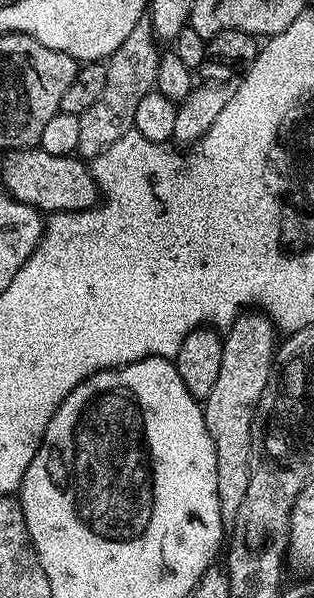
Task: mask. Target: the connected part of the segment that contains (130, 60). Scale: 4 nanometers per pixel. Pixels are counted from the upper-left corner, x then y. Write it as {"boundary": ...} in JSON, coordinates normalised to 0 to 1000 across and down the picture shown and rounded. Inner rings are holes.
{"boundary":[[[455,33],[408,54],[408,67],[369,80],[350,95],[334,99],[338,132],[331,134],[331,154],[280,187],[248,192],[255,201],[255,241],[245,256],[264,266],[296,268],[312,258],[325,258],[369,234],[382,234],[398,224],[417,222],[433,194],[433,174],[459,167],[459,161],[494,149],[490,135],[503,119],[506,84],[490,80],[497,65],[490,50],[475,35]]]}

